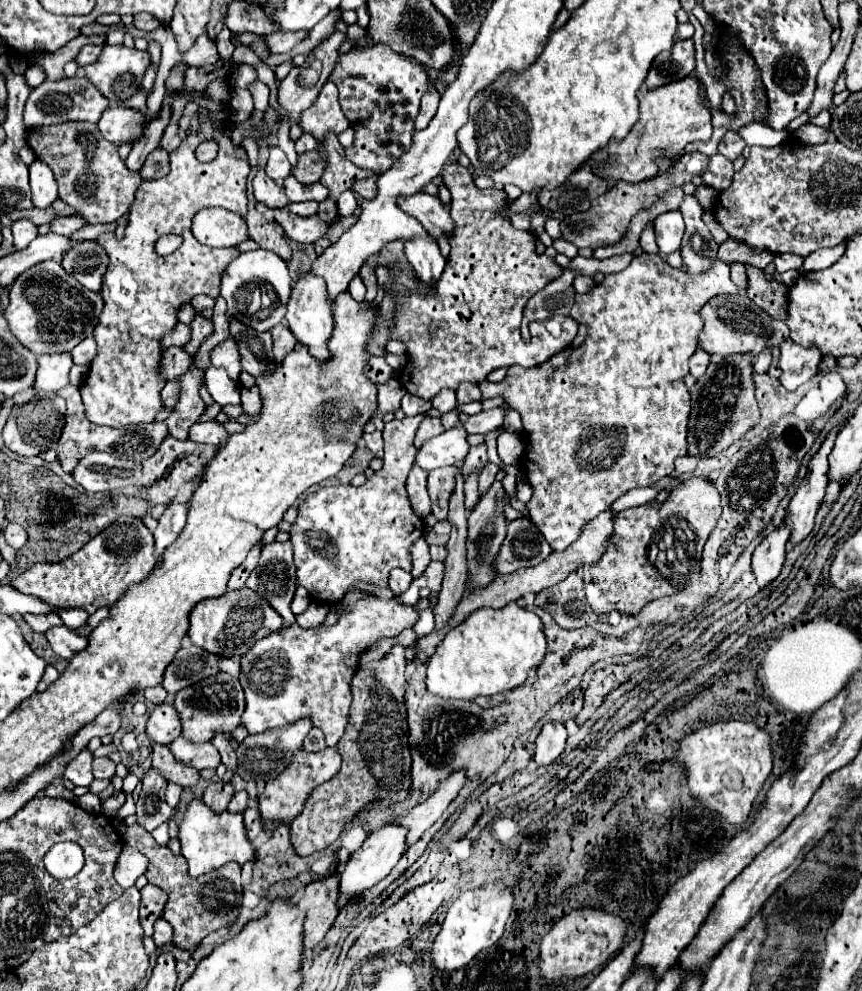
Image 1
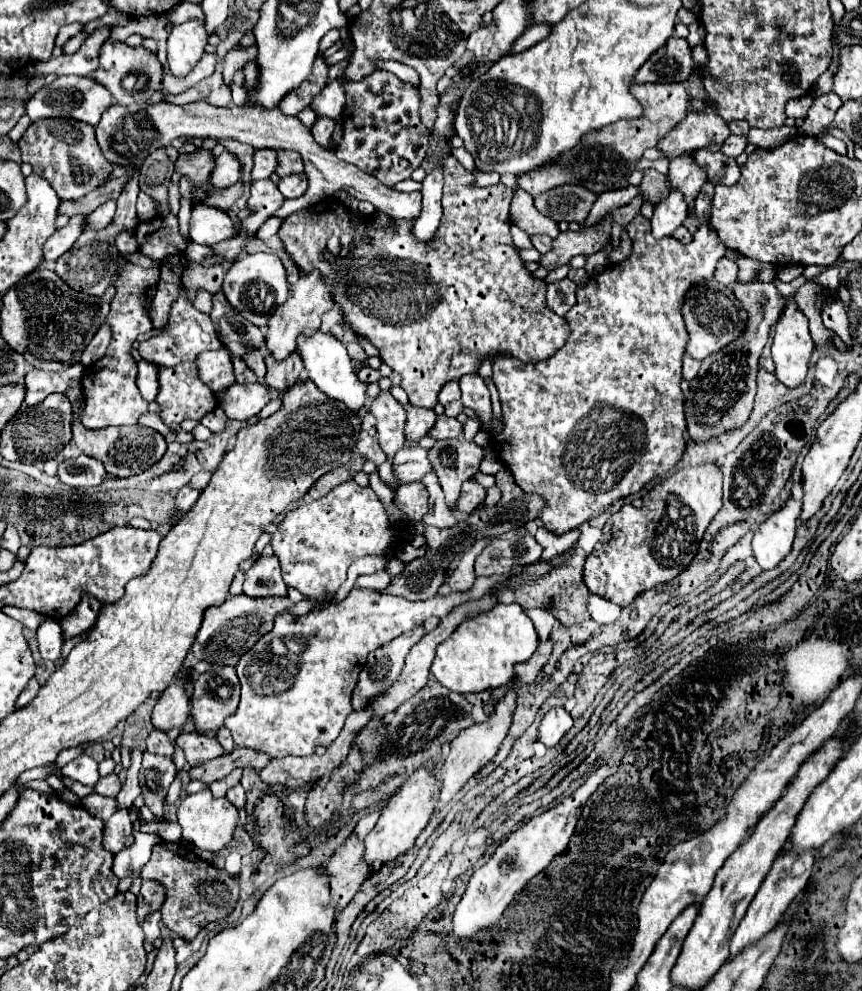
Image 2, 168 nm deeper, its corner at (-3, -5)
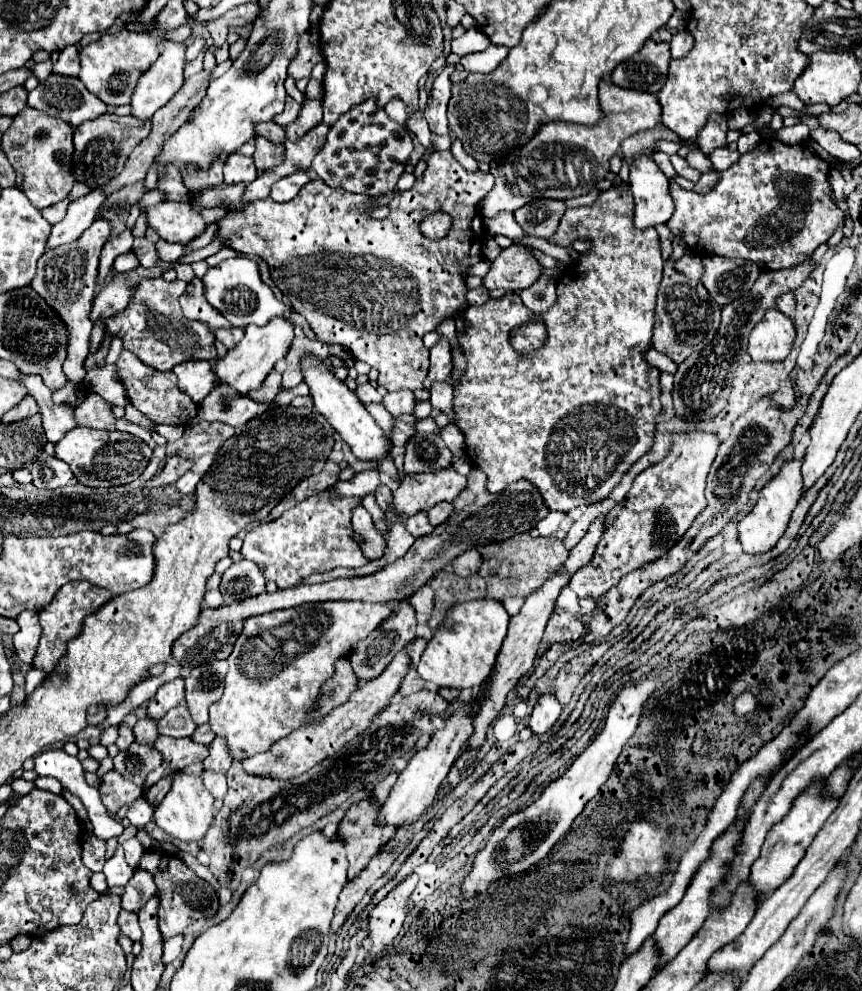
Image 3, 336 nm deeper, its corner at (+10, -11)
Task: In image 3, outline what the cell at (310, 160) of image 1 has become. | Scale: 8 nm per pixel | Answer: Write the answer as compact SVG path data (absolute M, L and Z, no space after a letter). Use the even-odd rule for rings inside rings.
M255 136L255 154L253 154L257 170L265 172L283 162L283 146L275 144L263 136Z

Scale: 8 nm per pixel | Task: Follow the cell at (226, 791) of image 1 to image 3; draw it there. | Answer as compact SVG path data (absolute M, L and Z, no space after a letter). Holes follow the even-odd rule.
M215 736L215 740L207 746L209 748L209 756L203 760L205 770L215 770L215 772L227 772L231 766L231 752L229 746L225 744L223 736Z

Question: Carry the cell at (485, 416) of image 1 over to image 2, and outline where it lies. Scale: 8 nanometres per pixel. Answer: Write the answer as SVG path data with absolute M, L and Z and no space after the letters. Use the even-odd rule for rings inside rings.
M438 416L434 430L430 430L432 438L460 438L464 432L464 424L458 422L456 418L448 418L448 416Z

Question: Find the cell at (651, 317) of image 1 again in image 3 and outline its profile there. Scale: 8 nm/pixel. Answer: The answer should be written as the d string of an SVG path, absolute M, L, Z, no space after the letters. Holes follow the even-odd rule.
M619 184L619 186L611 186L609 190L601 192L601 196L595 200L595 204L591 206L581 206L581 208L571 208L569 212L563 214L561 222L556 232L548 238L550 244L569 247L575 240L583 239L591 242L591 248L587 252L583 252L575 262L569 264L569 268L565 270L563 276L559 276L557 280L557 300L555 304L543 312L543 314L535 314L531 312L519 298L519 294L515 292L507 292L503 298L499 300L487 300L481 306L471 306L463 312L463 322L465 322L465 332L457 332L457 340L459 346L467 358L467 370L465 374L459 378L459 382L453 384L453 420L451 424L455 424L461 434L465 436L465 450L469 460L473 460L475 466L479 466L485 474L487 474L487 490L495 492L495 490L505 490L511 482L517 482L521 478L527 478L529 482L537 484L541 496L545 496L545 502L551 510L561 510L561 512L569 512L575 506L581 504L595 504L603 498L609 496L609 492L621 482L621 476L637 462L639 456L643 456L647 450L651 450L653 446L653 436L655 436L655 424L657 424L657 416L661 414L661 388L659 388L659 370L653 368L645 358L643 352L647 348L651 348L649 340L653 334L653 322L655 322L655 296L657 296L657 288L661 284L661 276L663 276L663 258L661 258L661 248L659 248L659 236L655 228L645 228L639 230L633 224L633 196L629 192L627 184ZM533 318L541 318L545 328L547 328L547 338L543 342L543 346L539 350L533 352L517 352L511 346L511 330L525 326L527 322L531 322Z

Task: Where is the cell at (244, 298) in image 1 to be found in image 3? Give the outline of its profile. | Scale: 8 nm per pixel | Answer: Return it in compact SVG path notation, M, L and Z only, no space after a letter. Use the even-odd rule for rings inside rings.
M237 256L231 260L221 262L215 268L209 268L203 276L203 296L205 300L217 308L233 326L245 328L249 324L263 326L275 316L285 316L285 312L291 312L285 308L283 302L275 300L271 288L261 282L257 262L249 260L247 256Z

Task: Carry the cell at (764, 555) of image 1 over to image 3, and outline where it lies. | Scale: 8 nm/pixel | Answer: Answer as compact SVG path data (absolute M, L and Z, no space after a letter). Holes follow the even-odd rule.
M789 458L783 462L781 470L777 476L773 476L757 494L757 504L753 506L751 512L747 512L743 516L743 520L739 520L739 540L743 544L743 550L747 554L761 554L771 550L777 540L783 536L789 516L793 512L793 508L797 506L801 494L803 494L803 476L801 476L801 462L803 458L795 460Z

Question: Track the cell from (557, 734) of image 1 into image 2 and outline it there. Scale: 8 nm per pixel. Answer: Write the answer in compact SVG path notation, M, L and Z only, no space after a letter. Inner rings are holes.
M552 708L540 724L540 742L546 748L558 746L558 742L568 734L568 730L574 726L572 716L564 708Z

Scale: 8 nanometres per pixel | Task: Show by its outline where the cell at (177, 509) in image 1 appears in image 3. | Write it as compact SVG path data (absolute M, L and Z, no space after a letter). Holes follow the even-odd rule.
M189 470L183 478L179 478L177 482L175 482L175 486L179 488L179 492L195 492L195 486L197 486L197 482L203 478L203 474L197 474L197 472L193 472L193 470Z

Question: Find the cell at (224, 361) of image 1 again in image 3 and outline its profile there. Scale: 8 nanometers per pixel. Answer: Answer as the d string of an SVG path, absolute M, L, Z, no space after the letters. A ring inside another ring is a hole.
M185 362L173 368L177 376L179 390L185 392L195 404L203 402L203 398L213 390L213 372L209 372L209 362Z

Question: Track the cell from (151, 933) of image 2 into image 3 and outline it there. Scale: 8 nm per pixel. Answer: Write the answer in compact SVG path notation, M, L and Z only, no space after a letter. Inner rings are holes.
M121 910L121 912L119 912L119 918L117 918L117 924L119 924L121 934L129 936L133 942L141 940L141 928L139 928L139 924L137 924L137 914L127 912L127 910Z

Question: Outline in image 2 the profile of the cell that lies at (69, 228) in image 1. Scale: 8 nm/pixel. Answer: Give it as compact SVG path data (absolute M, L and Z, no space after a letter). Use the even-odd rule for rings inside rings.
M110 200L106 204L102 204L100 208L96 208L84 222L84 230L102 230L106 228L112 218L114 218L114 210L116 210L116 202Z

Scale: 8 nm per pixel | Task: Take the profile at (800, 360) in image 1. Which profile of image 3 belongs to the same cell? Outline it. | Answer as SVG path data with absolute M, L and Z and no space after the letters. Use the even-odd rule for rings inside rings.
M769 308L761 322L749 334L747 354L753 360L783 360L795 338L795 326L789 316L777 308Z

